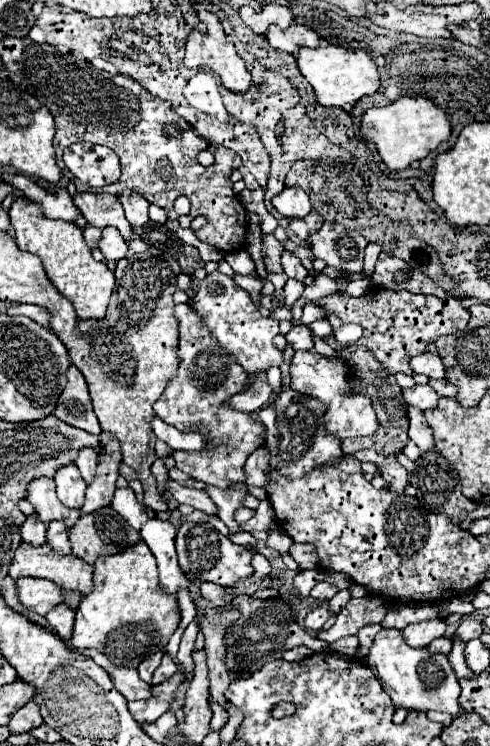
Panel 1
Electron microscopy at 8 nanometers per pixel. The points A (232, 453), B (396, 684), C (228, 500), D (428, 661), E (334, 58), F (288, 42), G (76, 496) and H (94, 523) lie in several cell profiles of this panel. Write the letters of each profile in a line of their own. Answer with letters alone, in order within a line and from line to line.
A
B D
C
E
F
G
H

